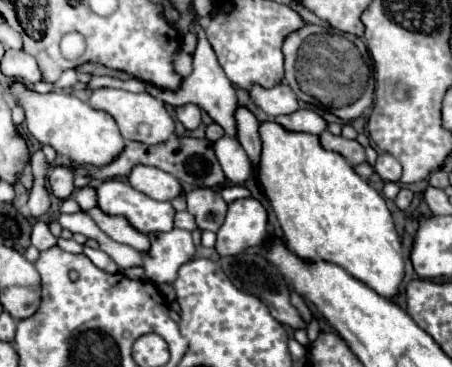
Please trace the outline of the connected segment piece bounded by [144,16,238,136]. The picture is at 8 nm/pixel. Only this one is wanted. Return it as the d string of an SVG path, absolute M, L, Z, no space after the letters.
M198 16L192 20L190 30L192 30L192 32L196 34L196 38L198 38L196 52L192 54L192 60L194 60L194 70L192 70L192 74L180 84L178 90L166 90L166 88L158 88L158 86L154 86L154 84L144 82L146 92L152 94L152 96L158 98L158 100L170 104L170 106L182 106L182 104L192 102L192 104L200 106L202 110L206 110L206 112L210 114L210 118L212 118L214 122L218 122L218 124L226 130L228 136L236 136L234 110L236 110L236 106L238 106L238 98L236 98L236 92L234 92L234 88L232 88L232 82L226 78L222 66L218 66L218 58L216 58L210 42L208 42L208 38L206 38L206 32L204 32L204 28L202 28Z

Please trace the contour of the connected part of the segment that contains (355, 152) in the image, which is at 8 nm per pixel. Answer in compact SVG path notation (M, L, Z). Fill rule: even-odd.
M324 130L320 134L320 142L322 142L322 146L326 150L334 150L334 152L342 154L352 166L358 166L358 164L362 164L366 160L364 148L356 140L348 140L344 136L334 136L328 130Z

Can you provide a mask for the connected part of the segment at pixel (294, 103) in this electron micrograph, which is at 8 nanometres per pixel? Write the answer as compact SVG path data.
M280 82L272 88L262 88L254 84L248 94L254 104L262 108L270 118L276 118L280 114L292 114L294 110L298 110L298 100L286 82Z

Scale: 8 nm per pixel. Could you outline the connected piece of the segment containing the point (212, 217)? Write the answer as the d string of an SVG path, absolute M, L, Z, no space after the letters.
M194 188L186 194L186 202L200 230L216 232L222 226L228 204L214 188Z

